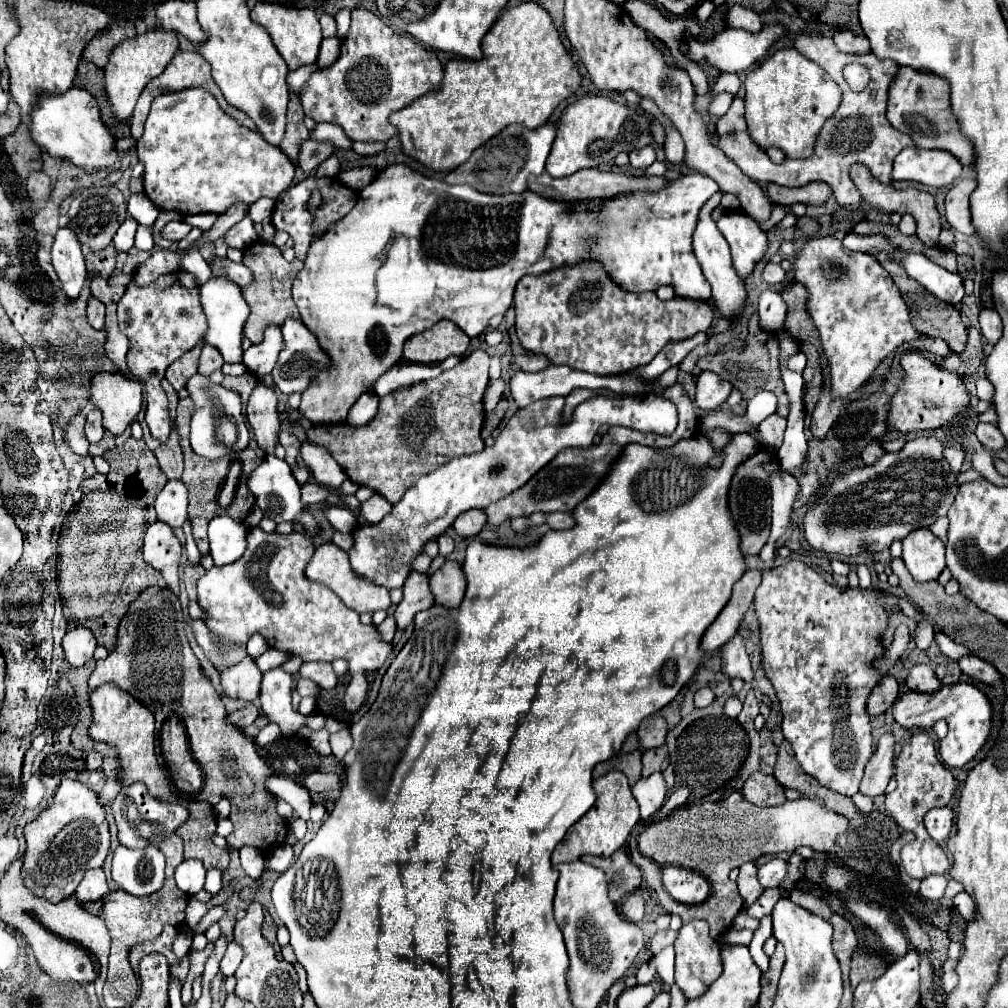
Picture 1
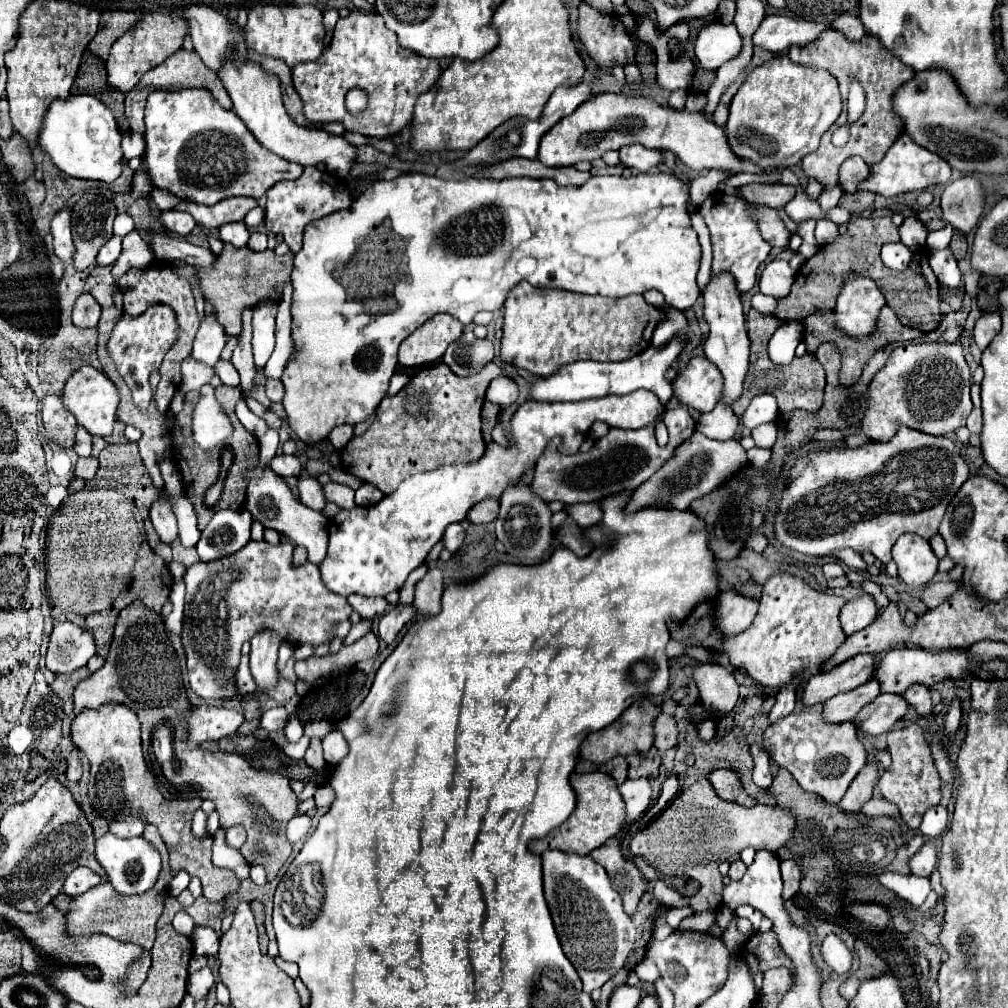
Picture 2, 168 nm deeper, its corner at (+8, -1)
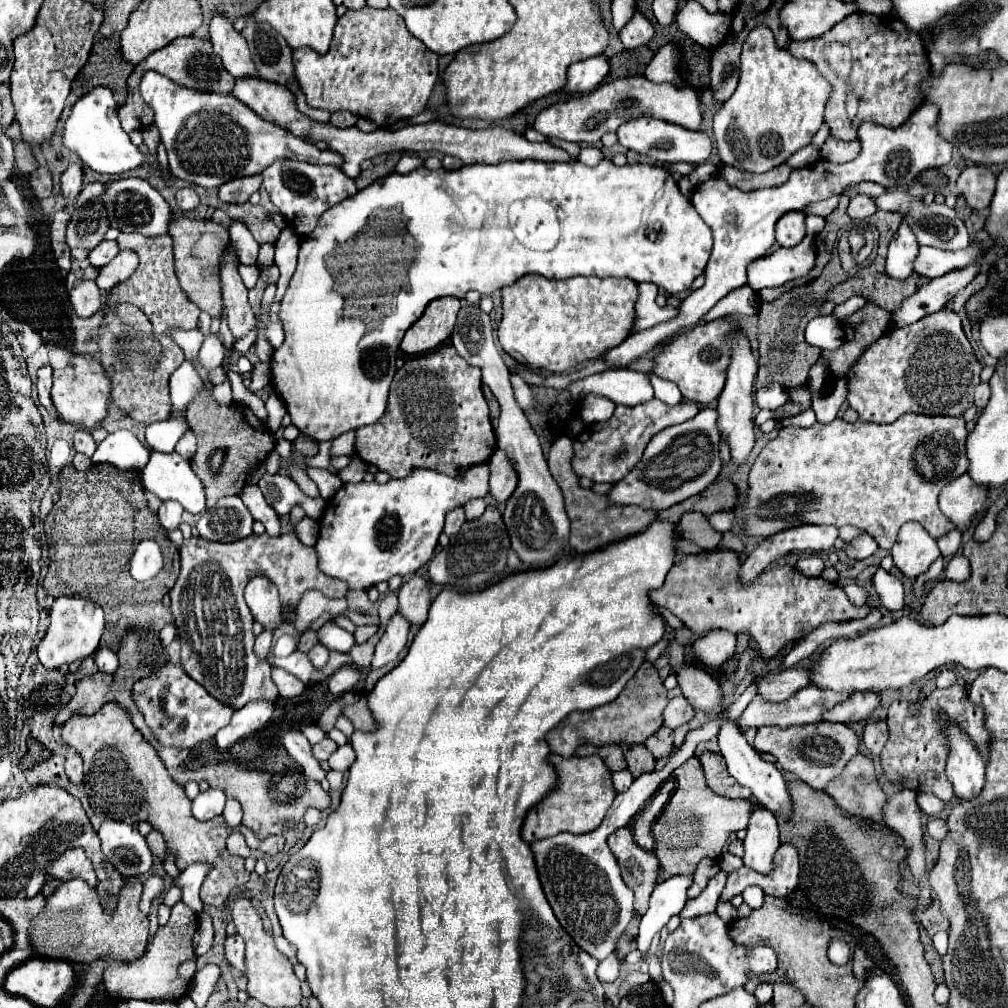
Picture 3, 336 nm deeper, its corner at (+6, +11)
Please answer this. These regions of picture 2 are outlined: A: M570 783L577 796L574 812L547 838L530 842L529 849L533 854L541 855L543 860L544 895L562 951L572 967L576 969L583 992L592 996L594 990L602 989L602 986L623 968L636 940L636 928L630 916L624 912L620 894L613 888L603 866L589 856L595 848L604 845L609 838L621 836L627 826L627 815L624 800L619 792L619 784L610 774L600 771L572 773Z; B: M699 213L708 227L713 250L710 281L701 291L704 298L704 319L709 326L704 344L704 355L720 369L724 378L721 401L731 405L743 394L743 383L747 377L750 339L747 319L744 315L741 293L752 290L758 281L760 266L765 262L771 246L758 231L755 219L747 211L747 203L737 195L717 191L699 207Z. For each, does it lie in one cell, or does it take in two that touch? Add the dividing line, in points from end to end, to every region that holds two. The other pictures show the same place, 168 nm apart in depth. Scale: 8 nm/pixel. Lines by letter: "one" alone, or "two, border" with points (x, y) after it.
A: two, border (541, 855), (548, 849), (559, 849), (569, 853), (588, 855)
B: two, border (711, 271), (729, 271), (735, 278), (736, 286), (741, 292)

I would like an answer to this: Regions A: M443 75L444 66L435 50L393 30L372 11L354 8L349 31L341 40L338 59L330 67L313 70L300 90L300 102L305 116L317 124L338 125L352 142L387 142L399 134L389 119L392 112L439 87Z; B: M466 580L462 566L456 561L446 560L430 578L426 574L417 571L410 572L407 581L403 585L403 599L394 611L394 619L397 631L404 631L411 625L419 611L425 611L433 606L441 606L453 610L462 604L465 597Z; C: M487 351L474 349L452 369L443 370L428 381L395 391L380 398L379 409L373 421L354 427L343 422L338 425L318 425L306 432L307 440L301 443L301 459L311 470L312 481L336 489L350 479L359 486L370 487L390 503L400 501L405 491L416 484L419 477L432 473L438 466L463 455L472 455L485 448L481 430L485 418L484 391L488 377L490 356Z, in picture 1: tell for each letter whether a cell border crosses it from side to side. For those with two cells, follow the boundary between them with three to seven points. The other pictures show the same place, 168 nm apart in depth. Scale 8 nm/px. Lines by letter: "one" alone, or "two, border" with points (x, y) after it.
A: one
B: two, border (429, 578), (428, 588), (435, 605)
C: two, border (306, 440), (323, 446), (340, 465), (348, 478)

